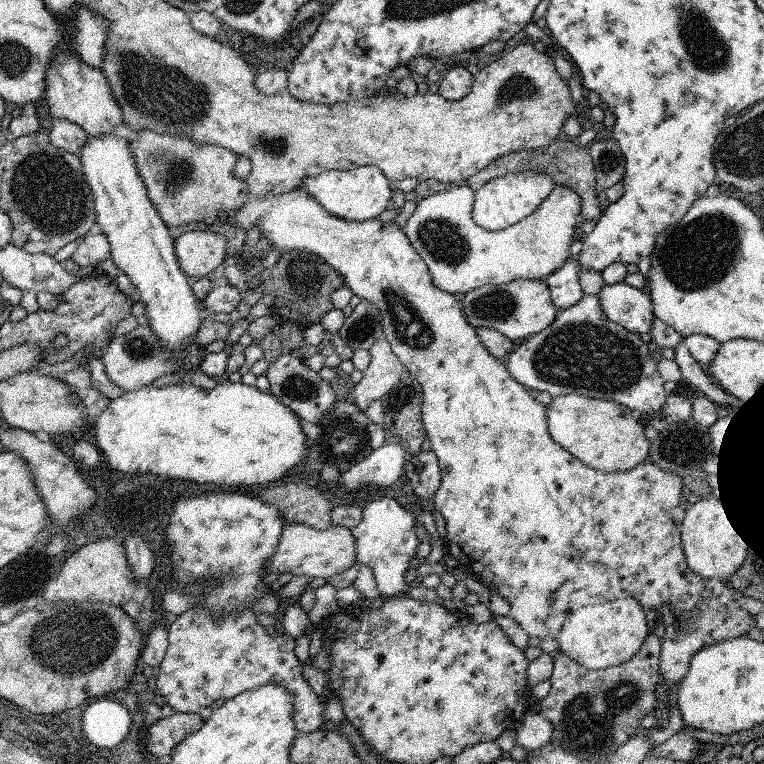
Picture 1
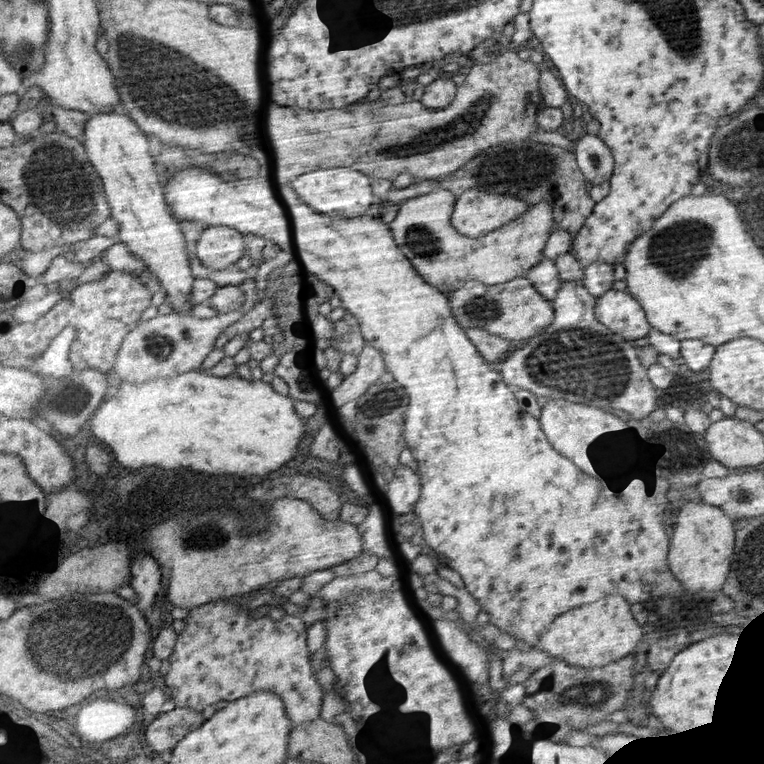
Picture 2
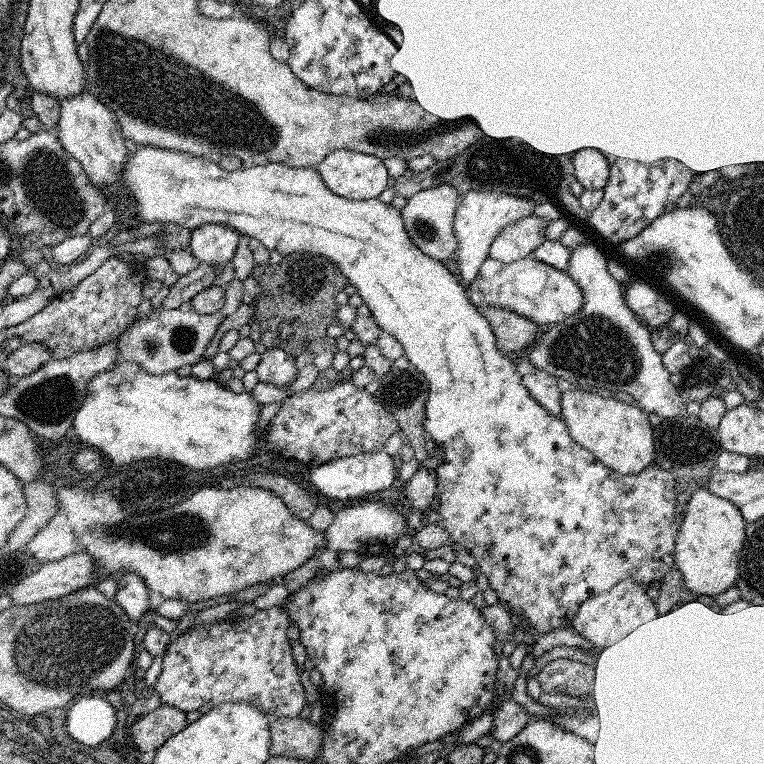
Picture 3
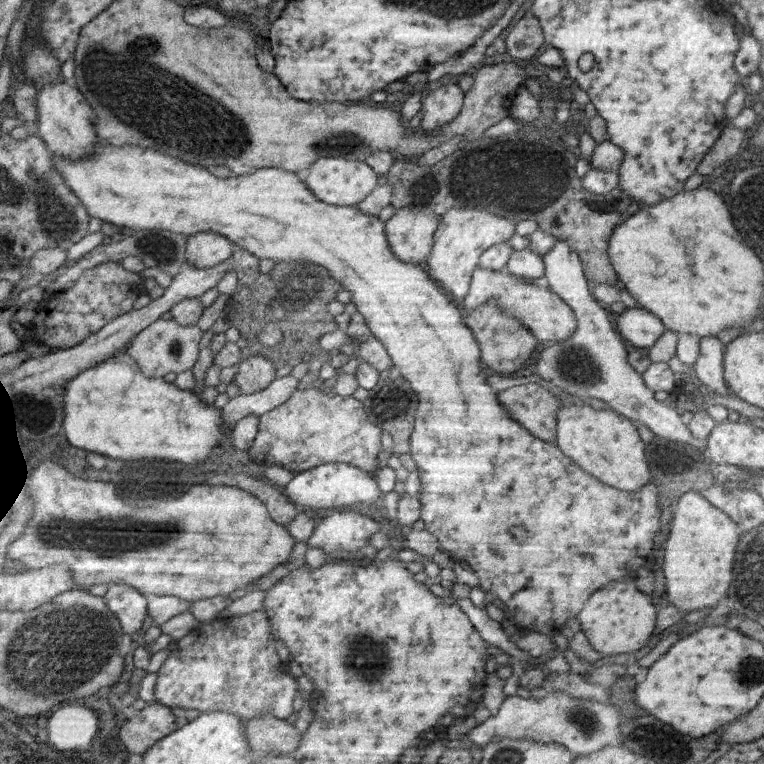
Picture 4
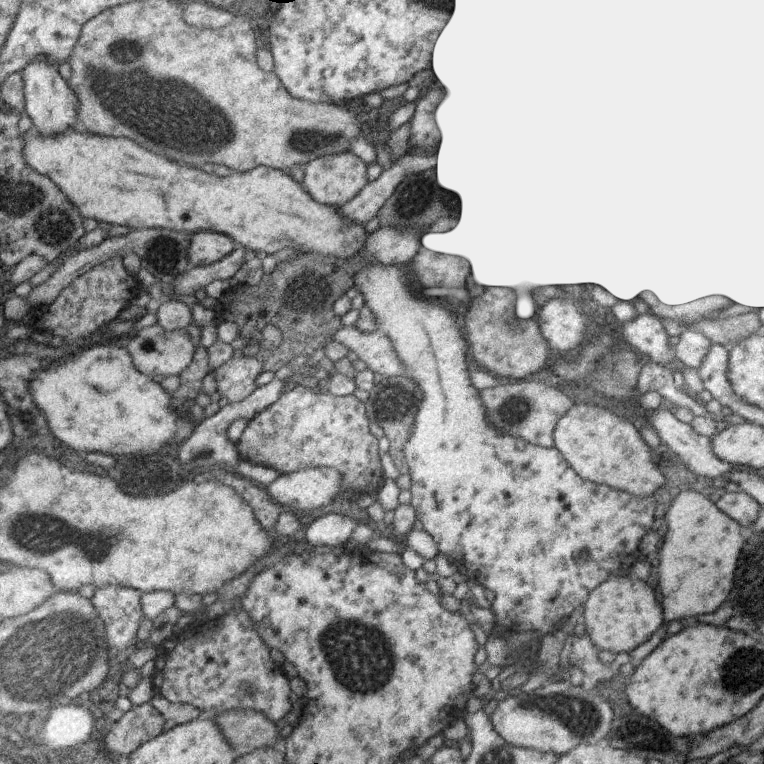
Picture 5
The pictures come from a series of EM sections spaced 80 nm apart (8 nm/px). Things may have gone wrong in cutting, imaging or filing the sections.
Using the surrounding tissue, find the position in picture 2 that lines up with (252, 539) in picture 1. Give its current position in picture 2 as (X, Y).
(270, 534)

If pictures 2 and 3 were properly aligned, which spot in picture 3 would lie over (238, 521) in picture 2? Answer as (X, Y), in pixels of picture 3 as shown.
(225, 522)

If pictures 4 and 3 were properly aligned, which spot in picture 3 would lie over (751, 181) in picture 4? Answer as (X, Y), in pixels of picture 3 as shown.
(737, 197)

